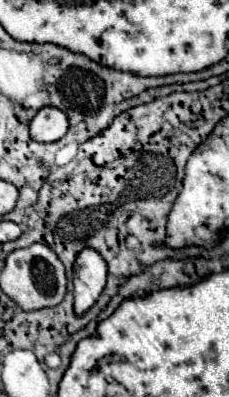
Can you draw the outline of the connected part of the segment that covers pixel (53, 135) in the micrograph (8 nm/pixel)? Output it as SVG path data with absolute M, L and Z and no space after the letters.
M45 106L31 120L31 138L37 142L55 142L65 136L69 128L67 114L59 108Z

